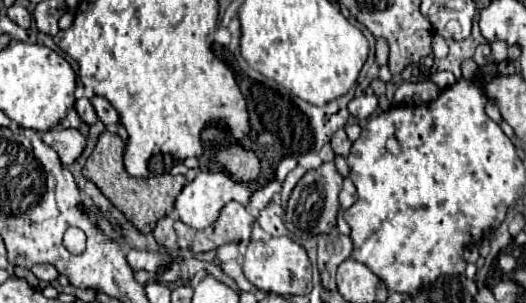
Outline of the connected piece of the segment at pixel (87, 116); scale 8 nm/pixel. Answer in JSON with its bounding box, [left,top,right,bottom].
[76,99,98,125]

